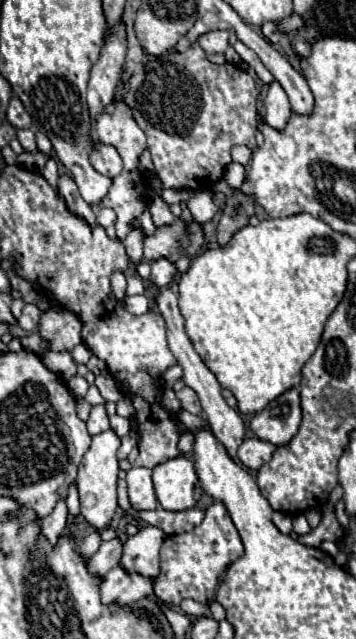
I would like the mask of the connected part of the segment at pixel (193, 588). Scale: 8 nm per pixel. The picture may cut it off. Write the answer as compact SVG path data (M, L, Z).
M215 502L207 508L205 518L197 528L165 538L161 548L161 574L153 584L155 594L171 606L179 606L185 598L193 598L197 602L207 604L215 594L219 576L223 576L227 566L233 564L239 556L243 556L239 532L233 526L227 508L221 502Z

